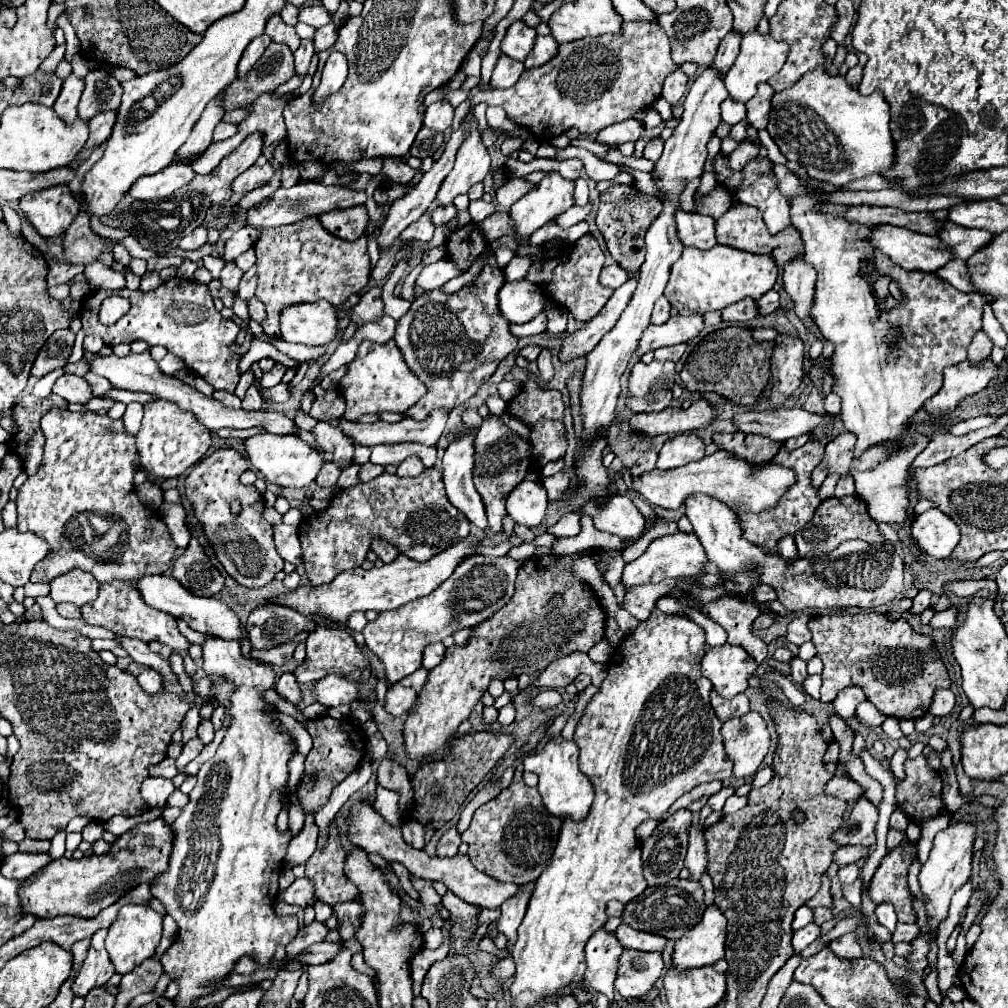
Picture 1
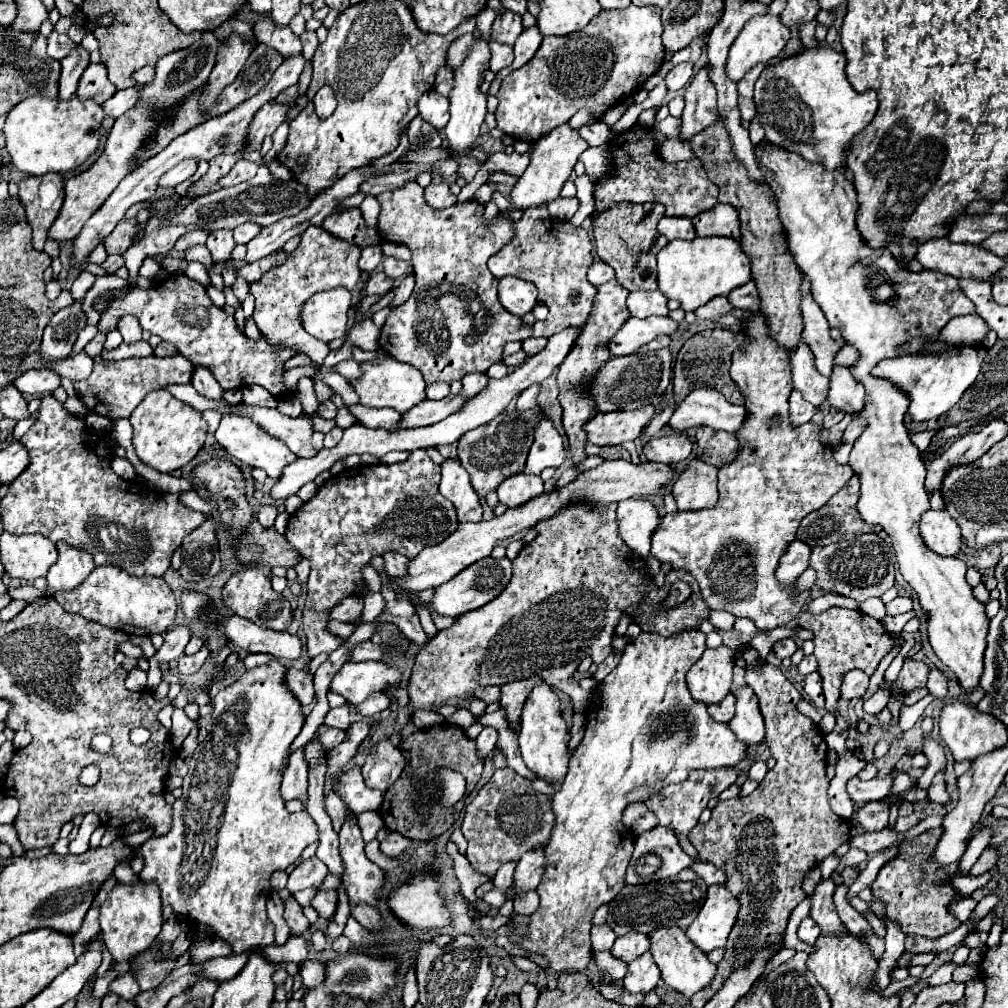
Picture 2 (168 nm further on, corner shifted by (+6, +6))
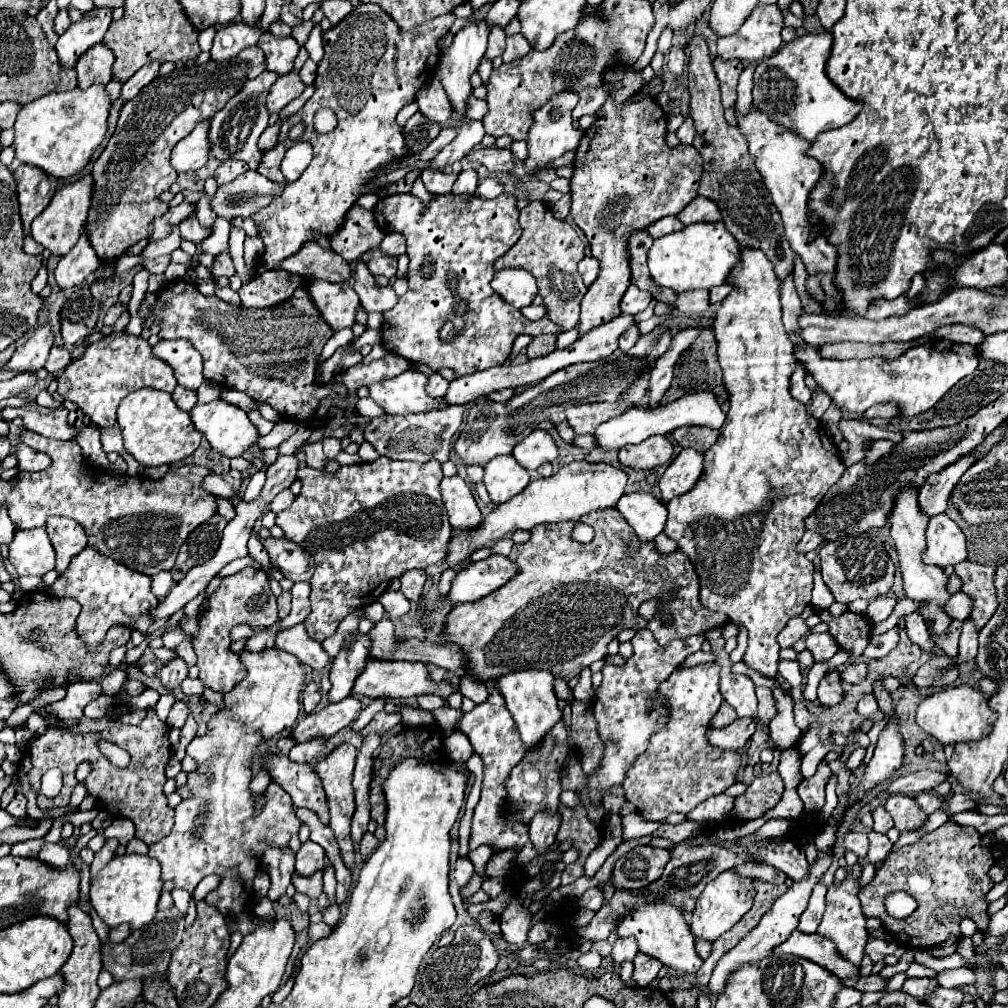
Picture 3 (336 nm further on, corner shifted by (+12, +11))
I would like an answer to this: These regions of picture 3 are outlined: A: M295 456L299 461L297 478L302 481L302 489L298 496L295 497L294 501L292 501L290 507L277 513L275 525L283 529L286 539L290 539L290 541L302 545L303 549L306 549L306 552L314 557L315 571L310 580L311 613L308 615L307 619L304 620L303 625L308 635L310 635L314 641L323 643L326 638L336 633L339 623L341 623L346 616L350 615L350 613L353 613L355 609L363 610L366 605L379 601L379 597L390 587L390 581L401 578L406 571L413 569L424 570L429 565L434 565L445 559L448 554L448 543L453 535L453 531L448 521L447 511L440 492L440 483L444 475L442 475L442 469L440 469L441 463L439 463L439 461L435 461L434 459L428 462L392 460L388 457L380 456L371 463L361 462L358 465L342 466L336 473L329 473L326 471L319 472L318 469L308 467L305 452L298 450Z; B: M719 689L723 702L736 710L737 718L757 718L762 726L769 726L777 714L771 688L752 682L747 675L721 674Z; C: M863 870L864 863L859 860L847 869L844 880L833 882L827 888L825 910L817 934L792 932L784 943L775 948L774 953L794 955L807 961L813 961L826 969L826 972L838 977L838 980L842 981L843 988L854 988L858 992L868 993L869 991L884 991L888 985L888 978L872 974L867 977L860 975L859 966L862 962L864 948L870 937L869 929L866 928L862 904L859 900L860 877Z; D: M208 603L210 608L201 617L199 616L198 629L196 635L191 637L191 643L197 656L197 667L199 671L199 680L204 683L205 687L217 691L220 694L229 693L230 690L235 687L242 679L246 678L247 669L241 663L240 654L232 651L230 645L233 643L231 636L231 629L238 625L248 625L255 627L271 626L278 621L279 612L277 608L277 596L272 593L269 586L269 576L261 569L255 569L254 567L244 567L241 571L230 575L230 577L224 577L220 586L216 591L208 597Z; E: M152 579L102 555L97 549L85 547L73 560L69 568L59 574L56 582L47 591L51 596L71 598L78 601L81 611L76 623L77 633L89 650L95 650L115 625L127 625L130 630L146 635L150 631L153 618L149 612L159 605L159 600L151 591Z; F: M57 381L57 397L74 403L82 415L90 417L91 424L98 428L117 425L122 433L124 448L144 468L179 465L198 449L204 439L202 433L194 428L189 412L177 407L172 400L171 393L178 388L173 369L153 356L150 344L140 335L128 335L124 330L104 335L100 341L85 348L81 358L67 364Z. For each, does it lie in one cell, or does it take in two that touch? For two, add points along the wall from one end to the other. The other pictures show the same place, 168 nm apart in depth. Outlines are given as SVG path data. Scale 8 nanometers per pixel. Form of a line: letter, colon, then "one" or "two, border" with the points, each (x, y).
A: one
B: two, border (757, 684), (754, 687), (757, 717)
C: two, border (817, 934), (821, 934), (828, 940), (831, 940), (841, 956), (858, 966)
D: one
E: one
F: two, border (170, 393), (146, 387), (130, 392), (117, 406), (115, 418), (117, 424)

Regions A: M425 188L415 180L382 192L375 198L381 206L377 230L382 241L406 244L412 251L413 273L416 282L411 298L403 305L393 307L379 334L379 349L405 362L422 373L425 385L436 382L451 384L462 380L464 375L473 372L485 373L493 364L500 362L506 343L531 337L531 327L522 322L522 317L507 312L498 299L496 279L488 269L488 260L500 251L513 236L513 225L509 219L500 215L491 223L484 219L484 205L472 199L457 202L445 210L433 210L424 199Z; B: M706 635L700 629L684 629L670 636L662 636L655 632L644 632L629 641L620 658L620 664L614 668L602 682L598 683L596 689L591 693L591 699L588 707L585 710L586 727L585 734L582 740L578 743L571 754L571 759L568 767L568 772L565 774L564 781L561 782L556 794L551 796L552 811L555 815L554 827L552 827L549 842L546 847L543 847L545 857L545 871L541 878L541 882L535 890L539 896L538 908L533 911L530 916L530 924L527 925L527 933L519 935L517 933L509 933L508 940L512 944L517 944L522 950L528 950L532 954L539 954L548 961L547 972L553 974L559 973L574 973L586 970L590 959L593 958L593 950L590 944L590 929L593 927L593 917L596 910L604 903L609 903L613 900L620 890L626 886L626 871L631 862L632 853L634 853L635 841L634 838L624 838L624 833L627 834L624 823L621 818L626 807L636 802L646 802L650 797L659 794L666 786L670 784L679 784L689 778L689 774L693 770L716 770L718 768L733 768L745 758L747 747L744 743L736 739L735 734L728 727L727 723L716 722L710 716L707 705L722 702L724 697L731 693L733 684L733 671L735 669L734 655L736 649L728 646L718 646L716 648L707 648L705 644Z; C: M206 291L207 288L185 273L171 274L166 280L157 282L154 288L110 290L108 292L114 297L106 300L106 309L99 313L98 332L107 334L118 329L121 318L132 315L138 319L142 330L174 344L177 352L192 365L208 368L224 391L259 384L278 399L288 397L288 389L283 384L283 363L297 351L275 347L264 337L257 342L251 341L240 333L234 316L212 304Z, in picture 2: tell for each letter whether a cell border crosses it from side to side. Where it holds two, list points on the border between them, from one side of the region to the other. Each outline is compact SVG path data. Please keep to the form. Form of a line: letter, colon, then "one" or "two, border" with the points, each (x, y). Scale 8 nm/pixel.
A: one
B: two, border (705, 648), (699, 658), (685, 673), (685, 681), (689, 692), (706, 705)
C: one

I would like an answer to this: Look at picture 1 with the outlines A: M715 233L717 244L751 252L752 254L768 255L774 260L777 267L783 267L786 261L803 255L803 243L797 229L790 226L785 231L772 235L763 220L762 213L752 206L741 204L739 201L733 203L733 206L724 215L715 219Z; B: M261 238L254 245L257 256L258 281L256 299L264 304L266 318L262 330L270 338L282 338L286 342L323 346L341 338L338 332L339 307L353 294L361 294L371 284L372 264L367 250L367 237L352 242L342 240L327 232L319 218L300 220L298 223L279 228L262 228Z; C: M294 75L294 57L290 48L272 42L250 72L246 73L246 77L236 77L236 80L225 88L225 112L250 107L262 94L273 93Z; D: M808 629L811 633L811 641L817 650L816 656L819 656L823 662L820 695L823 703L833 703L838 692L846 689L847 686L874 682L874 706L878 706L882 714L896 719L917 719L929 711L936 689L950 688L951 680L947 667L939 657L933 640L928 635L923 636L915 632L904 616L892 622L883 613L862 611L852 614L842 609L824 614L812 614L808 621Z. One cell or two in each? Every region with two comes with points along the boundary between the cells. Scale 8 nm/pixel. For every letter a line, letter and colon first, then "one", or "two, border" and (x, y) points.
A: one
B: two, border (338, 308), (325, 299), (290, 304), (281, 312), (279, 317), (281, 337)
C: one
D: one

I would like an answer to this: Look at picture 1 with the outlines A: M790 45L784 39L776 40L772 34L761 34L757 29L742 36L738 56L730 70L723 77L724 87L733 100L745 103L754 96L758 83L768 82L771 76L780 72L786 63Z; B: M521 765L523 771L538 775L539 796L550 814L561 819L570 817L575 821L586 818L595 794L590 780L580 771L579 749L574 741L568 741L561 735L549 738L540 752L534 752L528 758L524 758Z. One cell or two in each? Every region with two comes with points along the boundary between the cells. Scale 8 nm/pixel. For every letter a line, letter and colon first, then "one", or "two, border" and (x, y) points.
A: one
B: one

